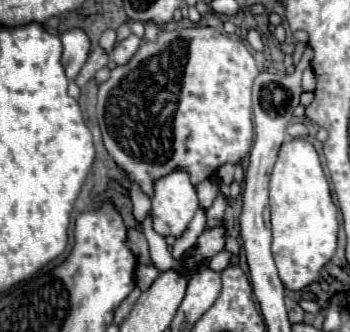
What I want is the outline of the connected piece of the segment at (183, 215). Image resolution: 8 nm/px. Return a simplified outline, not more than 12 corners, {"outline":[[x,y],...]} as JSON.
{"outline":[[186,172],[154,182],[152,222],[182,236],[198,210]]}

